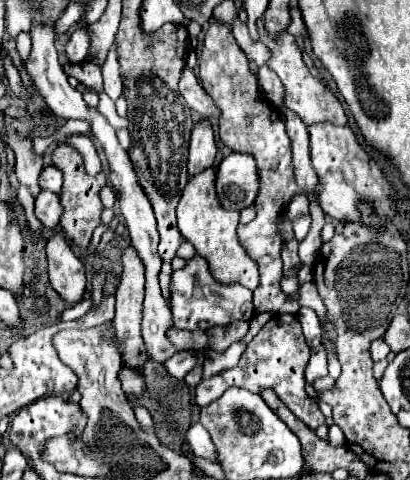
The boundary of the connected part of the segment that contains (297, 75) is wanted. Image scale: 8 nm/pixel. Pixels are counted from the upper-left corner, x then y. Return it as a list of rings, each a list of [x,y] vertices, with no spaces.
[[[257,20],[257,28],[259,28],[259,40],[269,48],[271,52],[271,58],[267,60],[267,66],[279,76],[279,80],[283,82],[283,88],[285,88],[285,96],[283,96],[283,102],[289,110],[293,110],[305,124],[315,124],[315,122],[331,122],[331,124],[347,124],[347,116],[343,112],[343,106],[341,102],[335,98],[335,94],[323,86],[317,78],[311,76],[309,68],[305,66],[303,58],[301,58],[301,50],[295,42],[295,38],[287,32],[281,32],[279,36],[271,38],[265,34],[265,24],[263,20]]]

